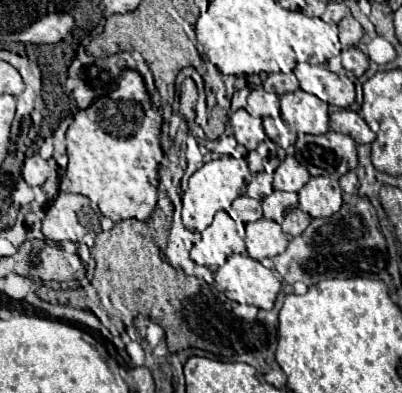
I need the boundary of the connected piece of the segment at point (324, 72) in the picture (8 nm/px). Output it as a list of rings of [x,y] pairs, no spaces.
[[[300,62],[294,70],[300,88],[308,94],[318,96],[326,104],[338,106],[338,108],[348,108],[354,102],[354,88],[344,84],[340,76],[330,72],[324,66],[312,66],[308,62]]]

